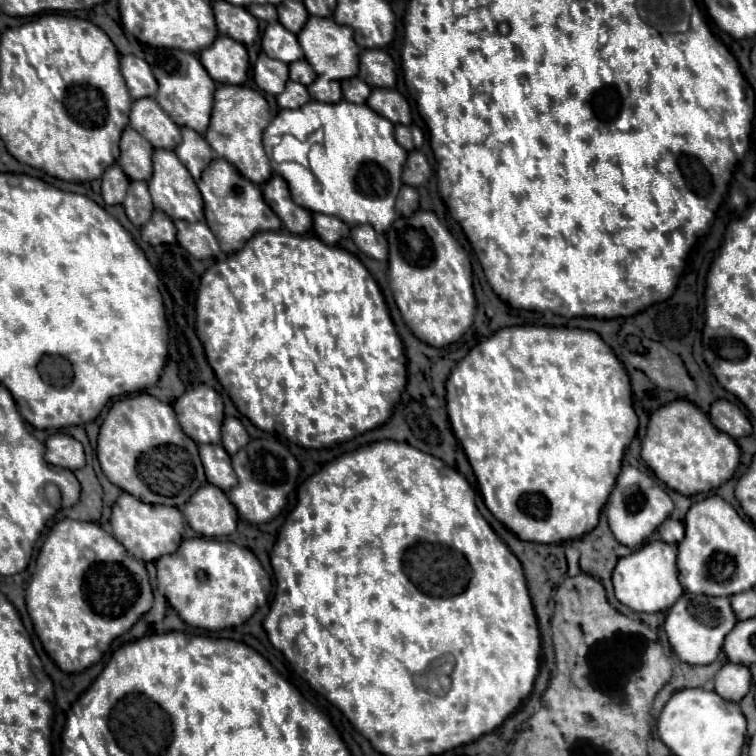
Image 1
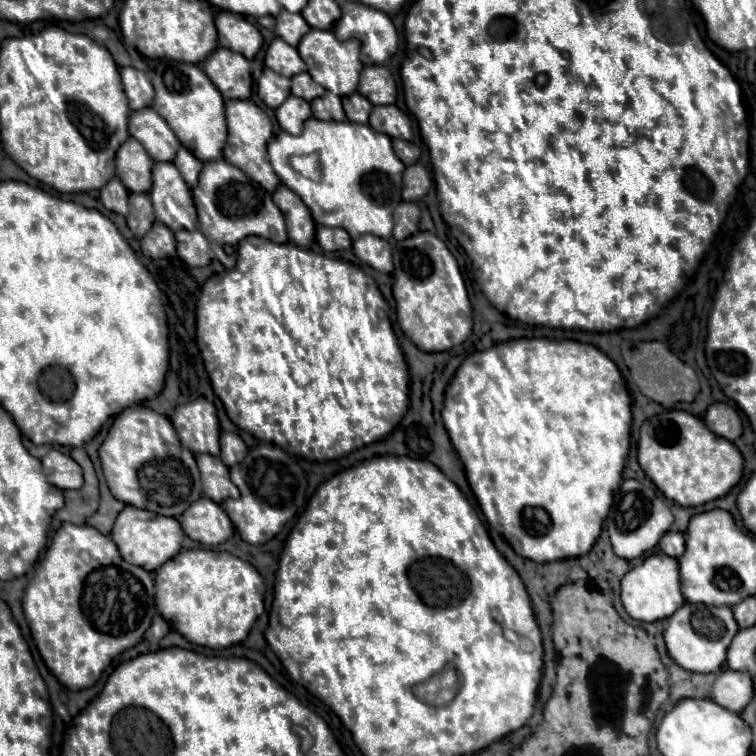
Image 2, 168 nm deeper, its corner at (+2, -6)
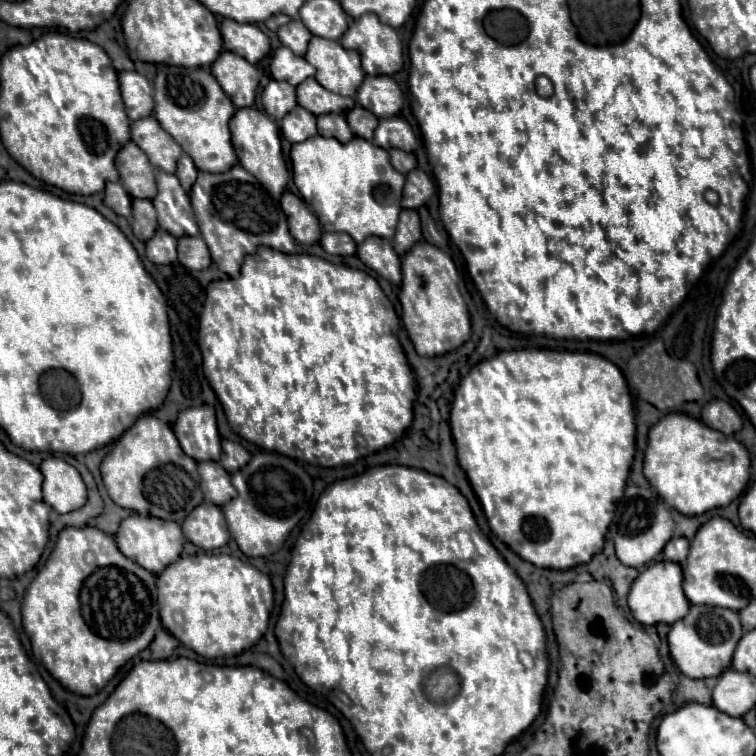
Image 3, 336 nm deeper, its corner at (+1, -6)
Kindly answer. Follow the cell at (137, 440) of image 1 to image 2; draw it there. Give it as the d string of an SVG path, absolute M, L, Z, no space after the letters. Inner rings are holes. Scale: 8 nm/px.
M125 408L115 418L99 448L99 458L111 494L129 506L151 510L161 516L179 516L201 498L201 478L195 456L179 444L171 422L151 408Z

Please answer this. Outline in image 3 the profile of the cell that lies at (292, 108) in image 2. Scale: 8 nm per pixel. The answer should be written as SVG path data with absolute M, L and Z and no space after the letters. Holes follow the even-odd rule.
M296 106L292 112L288 112L288 116L284 116L280 128L288 142L302 142L310 136L316 136L316 116L312 116L312 112L306 108Z

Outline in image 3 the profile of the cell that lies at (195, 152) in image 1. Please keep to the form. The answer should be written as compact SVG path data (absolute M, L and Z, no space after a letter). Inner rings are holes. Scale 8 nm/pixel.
M182 154L182 156L180 156L180 160L178 160L176 176L180 178L180 182L182 182L182 186L184 186L184 190L186 190L186 192L190 192L190 190L192 190L192 184L196 182L196 174L198 174L198 170L196 170L196 166L194 166L192 158L190 158L188 154Z

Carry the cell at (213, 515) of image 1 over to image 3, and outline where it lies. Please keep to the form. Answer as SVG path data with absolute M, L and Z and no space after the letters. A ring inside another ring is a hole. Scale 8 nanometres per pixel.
M202 502L200 508L194 508L182 522L184 536L198 548L214 550L228 542L230 532L224 520L224 514L216 504Z

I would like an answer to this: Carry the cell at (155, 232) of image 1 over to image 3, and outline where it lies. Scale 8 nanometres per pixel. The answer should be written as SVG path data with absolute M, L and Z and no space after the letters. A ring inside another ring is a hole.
M164 230L146 242L146 258L154 264L174 264L176 262L176 238Z

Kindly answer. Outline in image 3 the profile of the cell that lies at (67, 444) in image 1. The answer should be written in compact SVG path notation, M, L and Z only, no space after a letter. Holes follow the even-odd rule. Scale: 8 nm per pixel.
M48 456L40 464L40 472L44 474L44 502L48 502L58 514L86 504L86 484L74 466L58 456Z

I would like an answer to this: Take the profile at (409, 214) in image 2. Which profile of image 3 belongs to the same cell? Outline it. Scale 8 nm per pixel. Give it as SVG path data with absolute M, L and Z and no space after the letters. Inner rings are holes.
M401 210L399 220L392 238L392 245L399 256L403 256L420 240L421 225L416 210ZM410 214L410 216L408 216ZM414 218L414 220L412 220ZM416 226L416 228L414 228Z

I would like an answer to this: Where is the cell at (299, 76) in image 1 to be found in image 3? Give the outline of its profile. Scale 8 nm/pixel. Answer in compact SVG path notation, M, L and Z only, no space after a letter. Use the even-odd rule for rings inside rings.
M308 78L302 84L298 84L296 96L298 96L298 104L302 108L306 108L308 112L312 112L314 116L326 114L326 112L340 114L340 112L350 110L354 106L354 98L344 98L344 96L338 96L334 92L328 92L314 78Z

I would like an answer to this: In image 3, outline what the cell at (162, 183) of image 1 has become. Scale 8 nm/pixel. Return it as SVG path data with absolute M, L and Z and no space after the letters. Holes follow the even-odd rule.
M156 172L158 194L154 196L152 204L158 214L158 224L162 230L170 232L172 236L196 236L198 226L194 220L194 212L190 206L190 198L184 192L176 174Z

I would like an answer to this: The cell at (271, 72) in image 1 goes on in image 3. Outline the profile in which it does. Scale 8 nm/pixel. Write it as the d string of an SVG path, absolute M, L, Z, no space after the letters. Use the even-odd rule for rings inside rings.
M270 80L268 86L262 92L262 104L270 118L280 120L284 114L288 114L296 106L296 88L282 80Z

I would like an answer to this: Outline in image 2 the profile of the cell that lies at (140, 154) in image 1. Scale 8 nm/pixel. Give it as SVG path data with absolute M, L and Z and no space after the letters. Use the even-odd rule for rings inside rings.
M129 138L119 148L115 164L117 164L117 176L119 180L123 180L129 192L151 190L151 170L155 162L147 156L145 148L135 138Z

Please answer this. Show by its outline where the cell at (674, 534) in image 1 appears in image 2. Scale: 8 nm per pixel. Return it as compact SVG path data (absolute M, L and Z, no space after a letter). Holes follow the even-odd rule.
M665 532L661 542L659 542L659 548L661 548L663 554L667 554L671 558L679 558L685 552L685 534Z

